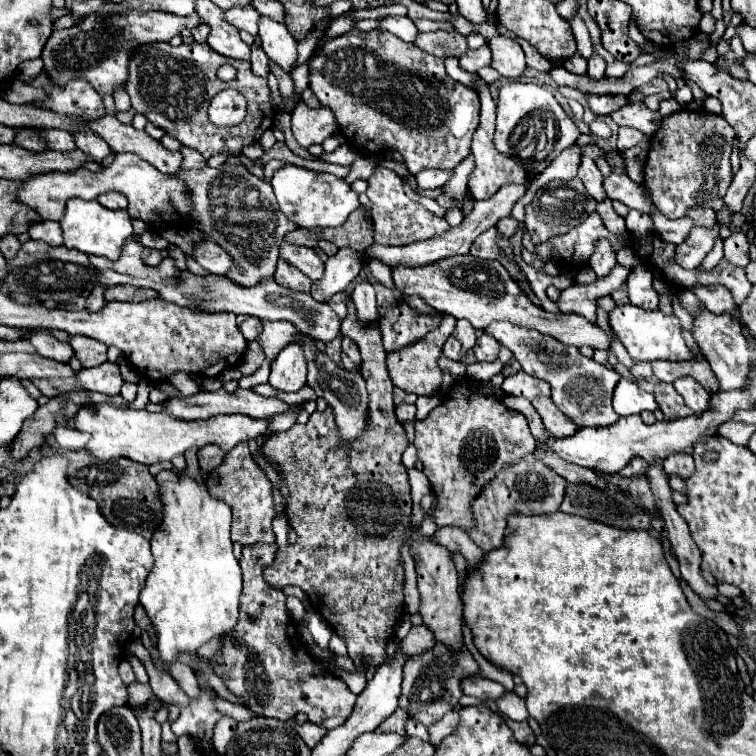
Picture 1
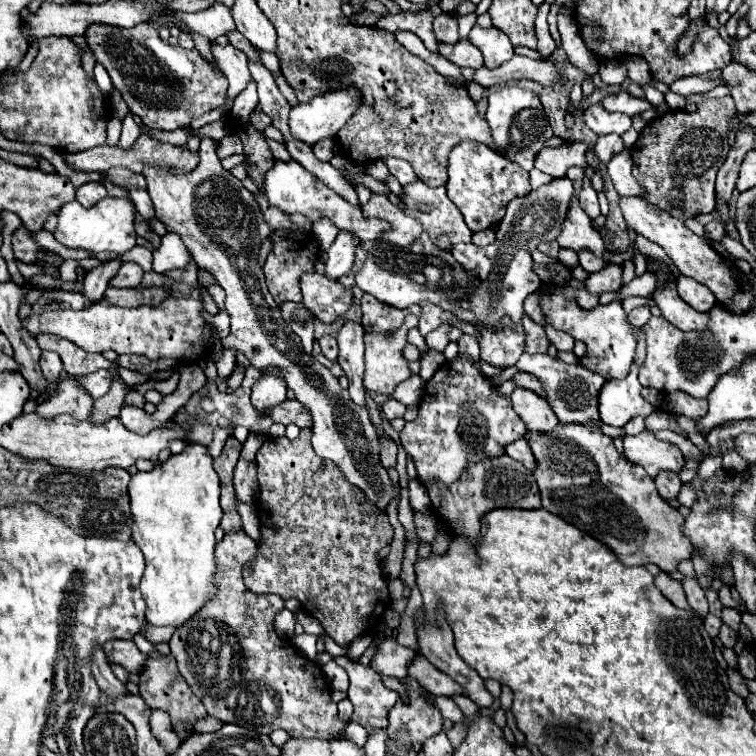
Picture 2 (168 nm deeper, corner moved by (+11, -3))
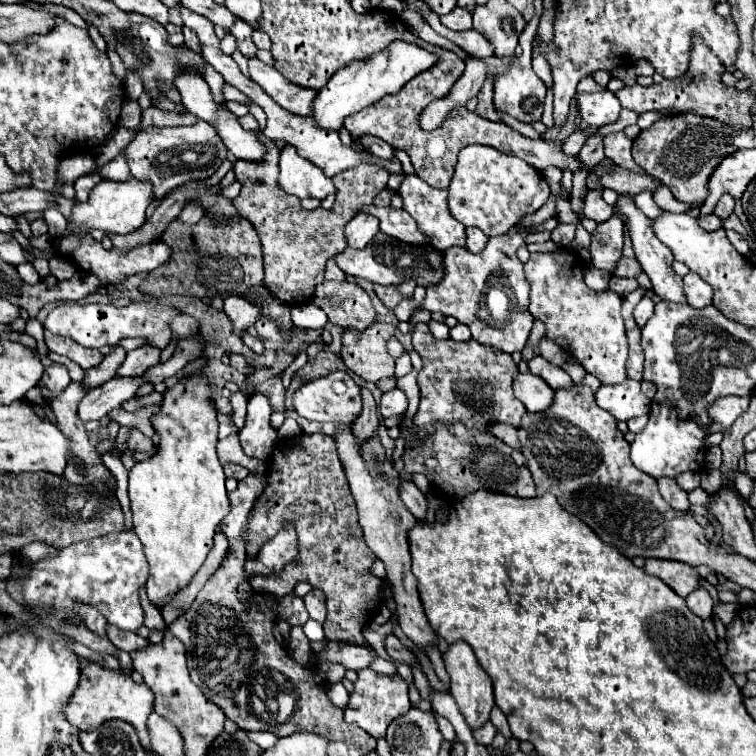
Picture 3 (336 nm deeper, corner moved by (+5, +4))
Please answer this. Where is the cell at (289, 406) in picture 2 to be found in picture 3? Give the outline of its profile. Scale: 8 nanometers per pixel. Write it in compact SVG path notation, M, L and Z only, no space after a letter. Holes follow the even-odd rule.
M336 371L324 378L318 378L314 382L308 382L300 386L294 392L292 400L294 412L306 420L316 420L316 422L336 422L336 420L350 420L354 422L358 412L362 410L362 400L360 400L360 388L352 380L348 372Z

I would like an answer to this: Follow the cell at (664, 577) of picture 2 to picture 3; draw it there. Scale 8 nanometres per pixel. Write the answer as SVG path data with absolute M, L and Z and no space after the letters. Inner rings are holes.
M646 560L644 570L656 578L660 578L662 582L666 582L678 596L686 598L692 588L700 586L698 584L698 572L696 568L690 568L688 564L682 562L674 562L674 560Z

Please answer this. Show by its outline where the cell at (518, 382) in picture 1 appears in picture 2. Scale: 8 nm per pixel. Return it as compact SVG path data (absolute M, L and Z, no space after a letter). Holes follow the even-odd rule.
M516 373L516 375L514 375L514 383L516 383L516 387L532 389L532 391L534 391L534 393L538 393L540 397L546 397L546 395L544 395L544 387L542 387L540 379L536 379L534 375L528 375L528 373Z

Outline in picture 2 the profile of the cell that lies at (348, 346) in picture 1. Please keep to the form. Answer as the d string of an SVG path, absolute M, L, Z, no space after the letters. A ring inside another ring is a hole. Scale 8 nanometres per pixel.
M324 335L324 337L318 339L318 343L320 343L320 349L322 349L324 357L328 357L330 361L336 361L336 357L338 357L338 345L336 345L336 339L330 337L330 335Z

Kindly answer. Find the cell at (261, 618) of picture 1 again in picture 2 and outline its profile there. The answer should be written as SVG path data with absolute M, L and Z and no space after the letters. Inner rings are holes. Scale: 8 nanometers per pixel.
M230 531L216 545L216 575L214 583L218 593L206 603L184 627L178 627L168 641L170 651L178 657L180 675L186 679L194 695L202 701L208 715L218 717L224 723L234 723L256 731L260 735L270 735L274 729L284 729L290 737L318 737L318 739L340 739L346 729L344 721L338 717L336 703L330 699L330 691L324 687L320 677L312 677L312 661L294 653L292 647L284 649L284 639L274 631L274 617L284 609L280 595L256 595L248 591L242 583L242 567L256 555L256 541L244 531Z

